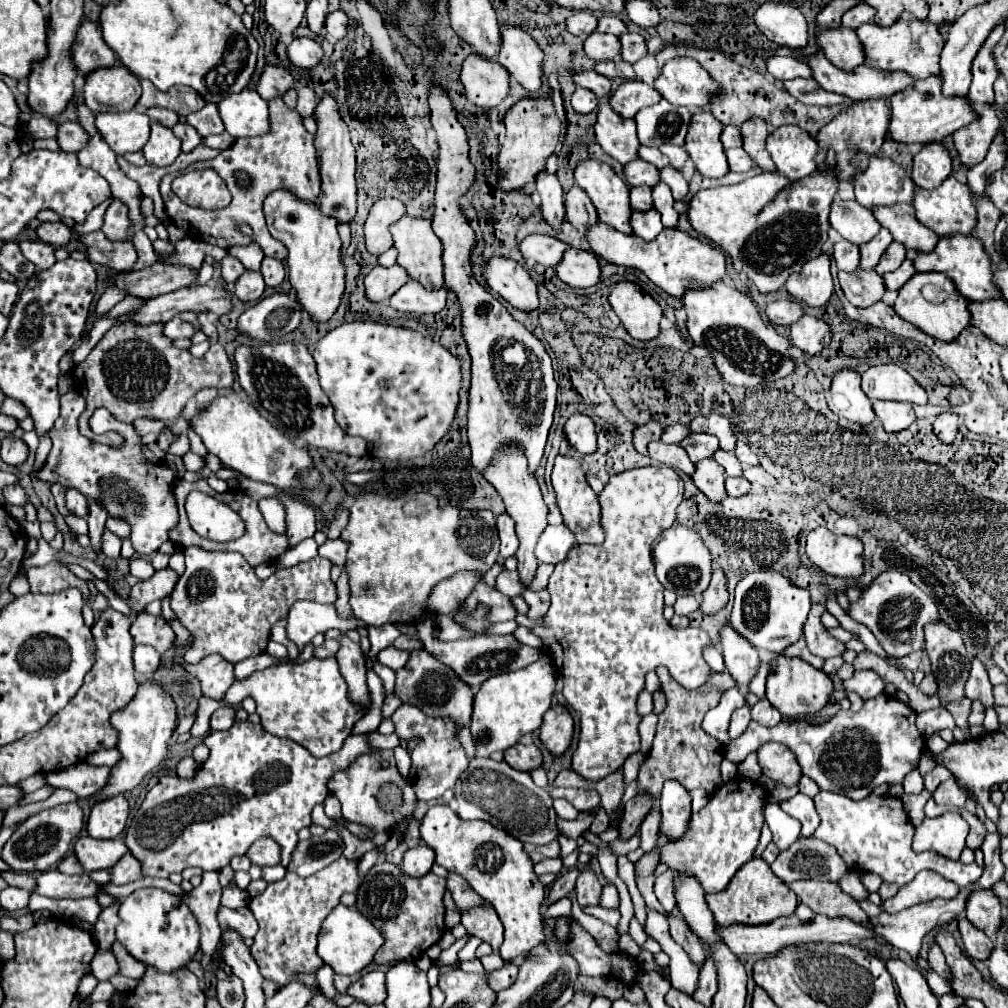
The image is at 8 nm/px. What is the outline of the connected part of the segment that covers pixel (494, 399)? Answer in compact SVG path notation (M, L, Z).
M431 86L429 110L431 126L437 134L437 190L433 232L443 244L445 288L457 294L461 306L461 332L471 356L471 388L467 410L471 462L479 472L483 472L499 444L519 442L525 446L531 472L535 472L543 458L543 448L557 402L557 382L553 378L551 358L545 352L543 344L523 324L511 318L505 306L473 278L471 250L477 240L475 230L469 226L459 206L459 198L465 196L475 182L475 166L469 160L467 134L459 124L457 112L443 88Z

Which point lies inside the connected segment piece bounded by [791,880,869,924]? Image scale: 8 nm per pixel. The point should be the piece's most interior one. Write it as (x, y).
(827, 898)

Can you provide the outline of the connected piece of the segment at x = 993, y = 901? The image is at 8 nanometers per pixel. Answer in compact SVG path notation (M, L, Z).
M975 888L967 898L967 918L977 928L993 934L1001 924L1001 902L993 890Z

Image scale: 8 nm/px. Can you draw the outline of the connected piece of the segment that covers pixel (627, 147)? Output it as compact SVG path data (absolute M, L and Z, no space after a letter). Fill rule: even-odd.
M609 102L599 104L597 108L597 124L595 124L595 136L601 148L619 160L621 164L627 164L637 158L639 138L635 130L635 120L621 118Z

